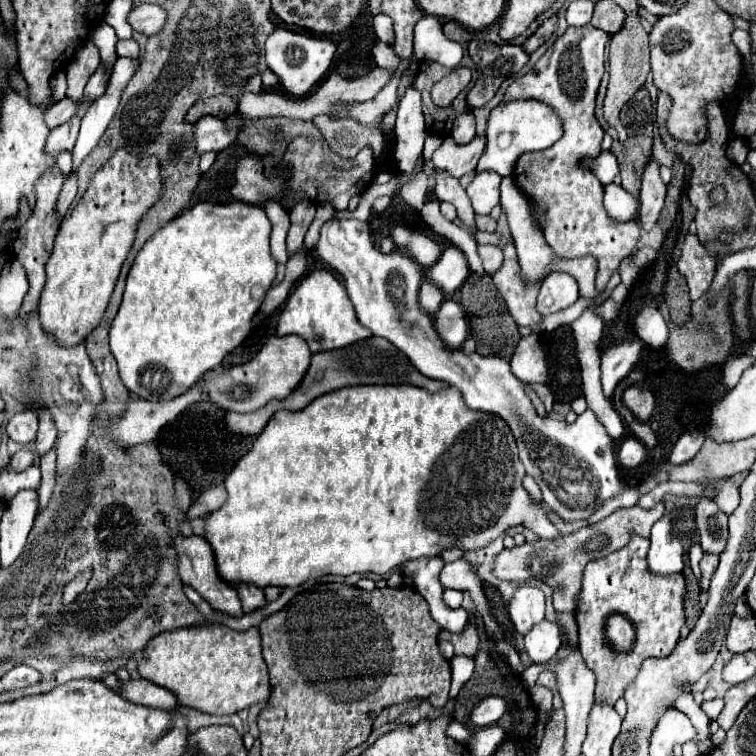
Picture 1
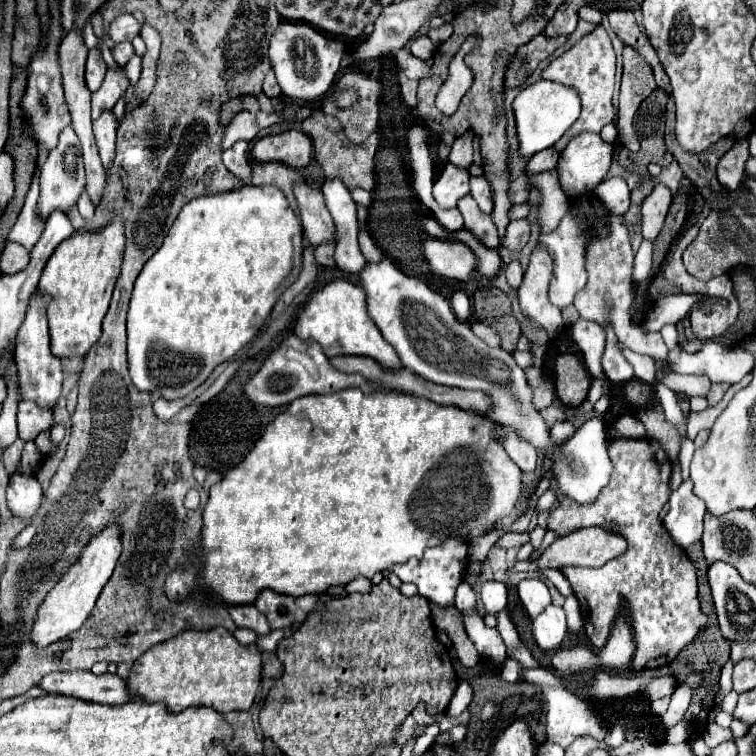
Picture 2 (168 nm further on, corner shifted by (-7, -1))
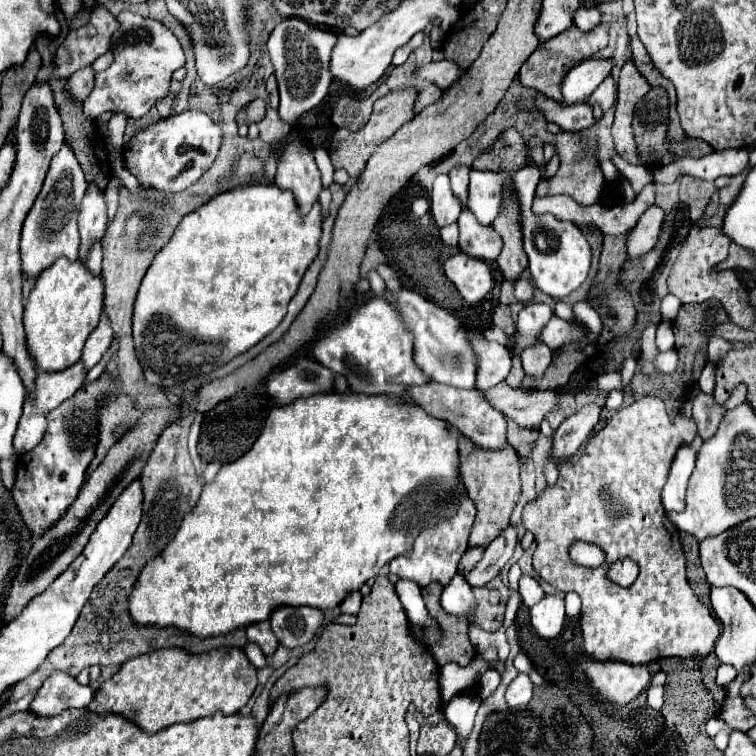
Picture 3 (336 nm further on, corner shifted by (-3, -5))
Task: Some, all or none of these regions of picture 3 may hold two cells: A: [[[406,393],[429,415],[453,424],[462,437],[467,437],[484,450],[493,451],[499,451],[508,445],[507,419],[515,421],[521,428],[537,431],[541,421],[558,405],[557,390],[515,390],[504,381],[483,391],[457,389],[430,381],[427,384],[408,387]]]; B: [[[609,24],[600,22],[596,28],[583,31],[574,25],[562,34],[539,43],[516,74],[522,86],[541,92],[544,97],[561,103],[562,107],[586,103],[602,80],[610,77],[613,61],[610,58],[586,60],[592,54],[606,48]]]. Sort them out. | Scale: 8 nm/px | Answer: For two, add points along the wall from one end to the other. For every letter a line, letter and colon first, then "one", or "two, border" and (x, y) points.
A: two, border (480, 391), (479, 393), (482, 397), (498, 409), (506, 419)
B: two, border (585, 59), (578, 61), (563, 76), (559, 85), (561, 96), (559, 102)

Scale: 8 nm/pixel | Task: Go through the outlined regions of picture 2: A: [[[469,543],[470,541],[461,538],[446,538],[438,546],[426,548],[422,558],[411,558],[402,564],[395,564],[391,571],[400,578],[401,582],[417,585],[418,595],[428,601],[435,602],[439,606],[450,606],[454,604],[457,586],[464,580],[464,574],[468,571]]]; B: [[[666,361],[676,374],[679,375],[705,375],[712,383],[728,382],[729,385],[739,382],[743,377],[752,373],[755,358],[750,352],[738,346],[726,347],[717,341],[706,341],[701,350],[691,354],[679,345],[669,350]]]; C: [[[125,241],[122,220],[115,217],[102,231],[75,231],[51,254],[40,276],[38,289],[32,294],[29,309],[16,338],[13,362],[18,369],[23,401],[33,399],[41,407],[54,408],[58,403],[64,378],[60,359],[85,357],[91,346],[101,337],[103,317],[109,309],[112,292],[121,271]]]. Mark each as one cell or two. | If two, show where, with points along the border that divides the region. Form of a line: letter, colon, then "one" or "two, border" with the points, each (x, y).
A: one
B: one
C: two, border (37, 290), (49, 298), (44, 307), (49, 348), (56, 357), (60, 358)

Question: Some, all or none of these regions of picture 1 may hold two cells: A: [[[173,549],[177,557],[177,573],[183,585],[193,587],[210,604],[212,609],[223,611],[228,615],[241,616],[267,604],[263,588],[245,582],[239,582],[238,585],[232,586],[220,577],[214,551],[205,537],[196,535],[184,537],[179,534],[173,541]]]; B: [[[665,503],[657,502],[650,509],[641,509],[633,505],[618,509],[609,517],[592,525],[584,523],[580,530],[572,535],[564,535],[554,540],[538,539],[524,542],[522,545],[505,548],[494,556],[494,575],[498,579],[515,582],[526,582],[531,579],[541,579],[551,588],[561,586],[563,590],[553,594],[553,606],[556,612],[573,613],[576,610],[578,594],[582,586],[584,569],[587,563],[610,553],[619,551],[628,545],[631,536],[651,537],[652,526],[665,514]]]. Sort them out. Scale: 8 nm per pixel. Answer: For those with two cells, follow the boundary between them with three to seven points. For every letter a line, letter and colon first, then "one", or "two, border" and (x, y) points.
A: two, border (235, 586), (234, 588), (243, 613)
B: one

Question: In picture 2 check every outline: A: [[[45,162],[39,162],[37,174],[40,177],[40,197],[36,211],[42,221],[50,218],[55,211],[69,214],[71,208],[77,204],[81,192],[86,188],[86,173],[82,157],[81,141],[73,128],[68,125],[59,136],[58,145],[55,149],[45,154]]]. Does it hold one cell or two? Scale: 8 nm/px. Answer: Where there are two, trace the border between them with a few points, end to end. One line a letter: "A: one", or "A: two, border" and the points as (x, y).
A: one

